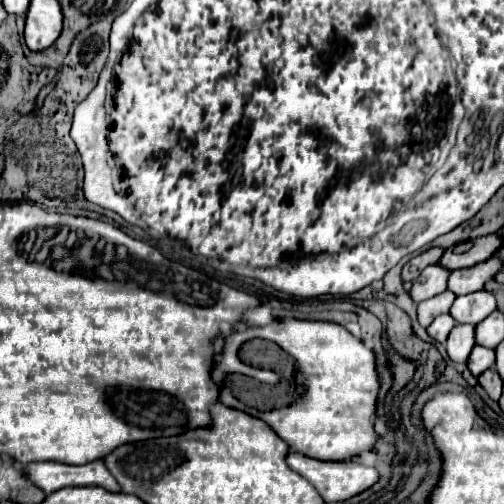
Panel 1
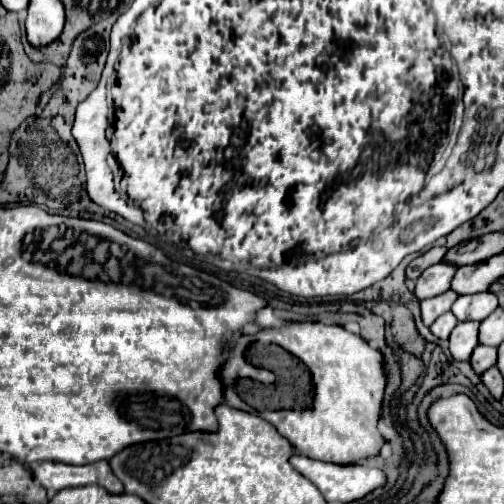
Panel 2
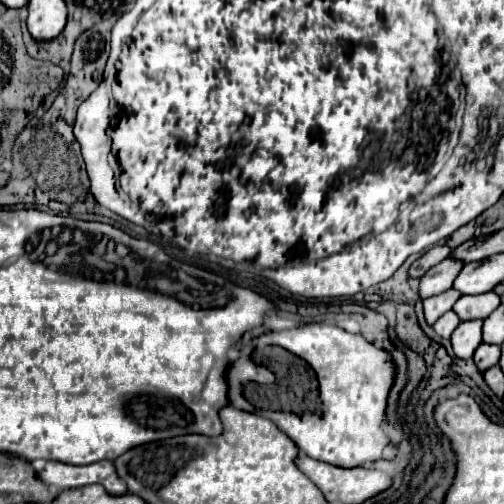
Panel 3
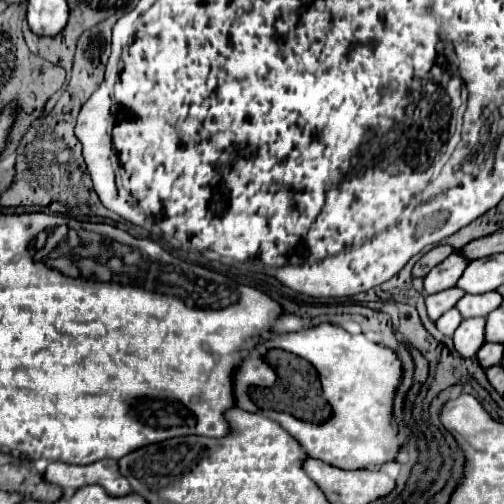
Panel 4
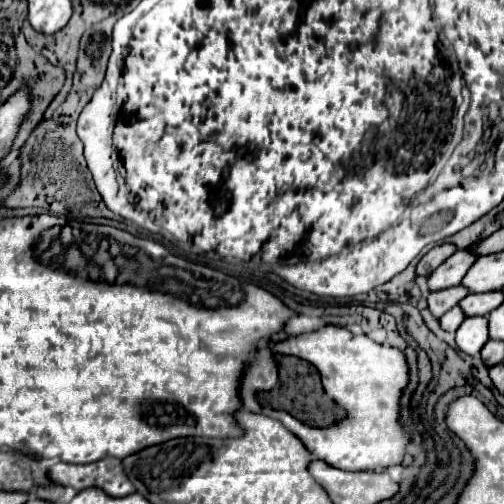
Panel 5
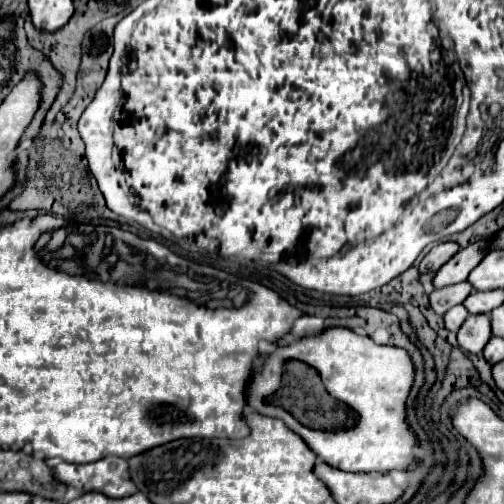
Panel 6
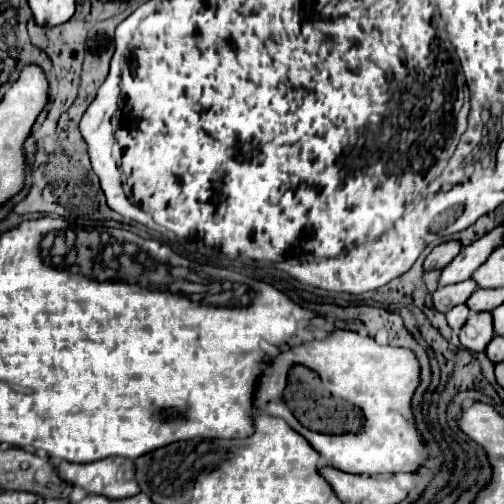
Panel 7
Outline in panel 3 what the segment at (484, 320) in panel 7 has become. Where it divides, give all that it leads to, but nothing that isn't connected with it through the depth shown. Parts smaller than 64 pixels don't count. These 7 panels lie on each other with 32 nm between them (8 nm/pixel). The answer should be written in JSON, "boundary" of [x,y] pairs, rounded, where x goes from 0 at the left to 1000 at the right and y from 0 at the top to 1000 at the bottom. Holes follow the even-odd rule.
{"boundary":[[[933,635],[933,639],[913,639],[905,647],[905,655],[897,659],[897,694],[901,694],[901,706],[913,710],[913,714],[929,714],[937,710],[944,687],[952,687],[952,651],[956,651],[956,639],[952,635]]]}

